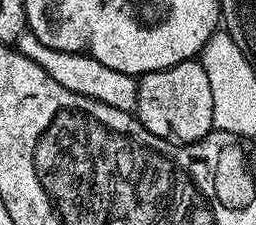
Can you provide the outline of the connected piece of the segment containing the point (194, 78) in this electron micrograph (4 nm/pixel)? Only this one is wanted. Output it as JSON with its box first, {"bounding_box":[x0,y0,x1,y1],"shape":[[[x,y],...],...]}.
{"bounding_box":[135,60,215,144],"shape":[[[190,60],[180,62],[171,68],[156,70],[150,74],[143,74],[137,78],[137,109],[135,117],[151,132],[160,138],[168,138],[170,142],[184,144],[197,142],[203,136],[214,133],[213,117],[215,103],[211,97],[211,84],[207,80],[207,72],[203,72],[200,61]]]}

